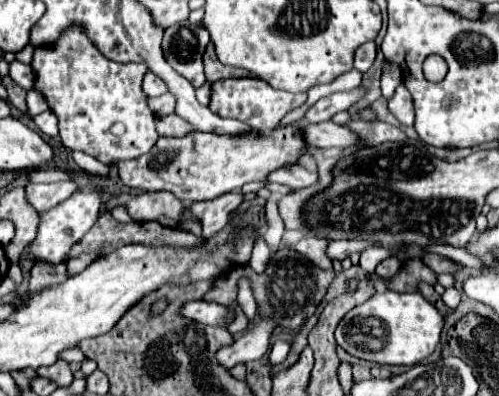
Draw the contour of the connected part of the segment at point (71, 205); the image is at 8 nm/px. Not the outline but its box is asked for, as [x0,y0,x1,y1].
[28,187,100,263]

